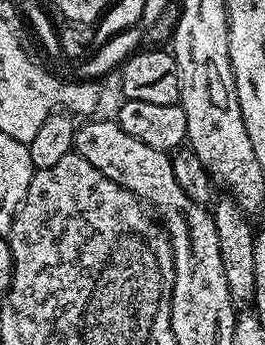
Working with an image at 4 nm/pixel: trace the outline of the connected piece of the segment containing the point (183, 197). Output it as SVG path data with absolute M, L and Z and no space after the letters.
M99 120L89 122L83 126L78 125L72 140L74 153L89 161L89 164L100 168L107 166L147 166L147 198L148 207L156 210L158 206L191 206L190 197L180 186L176 178L176 167L172 165L167 152L151 148L139 138L121 129L116 121Z

